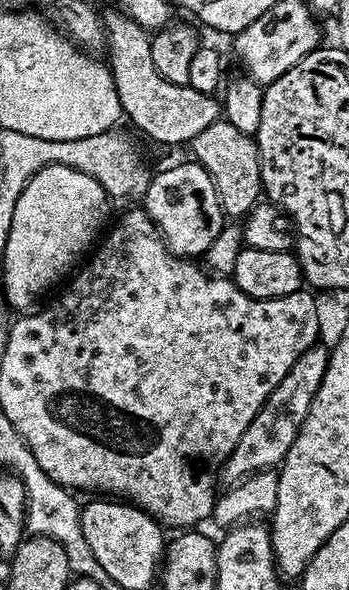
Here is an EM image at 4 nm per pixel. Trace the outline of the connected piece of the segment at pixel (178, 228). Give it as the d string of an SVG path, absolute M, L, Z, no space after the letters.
M188 162L189 164L173 164L170 168L162 170L158 176L154 175L150 179L149 185L143 197L143 207L147 215L157 223L157 228L161 232L161 237L165 240L165 245L177 256L186 258L201 258L211 246L211 242L215 242L215 238L219 238L219 230L223 230L227 223L227 217L221 203L219 202L219 194L215 190L215 182L211 182L211 174L207 174L207 170L203 170L203 166L196 162Z

